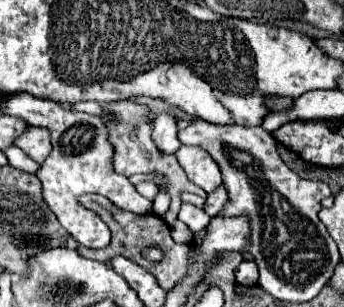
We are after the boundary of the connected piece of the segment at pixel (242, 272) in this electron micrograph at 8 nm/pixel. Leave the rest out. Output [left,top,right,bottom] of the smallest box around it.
[235,260,258,286]

